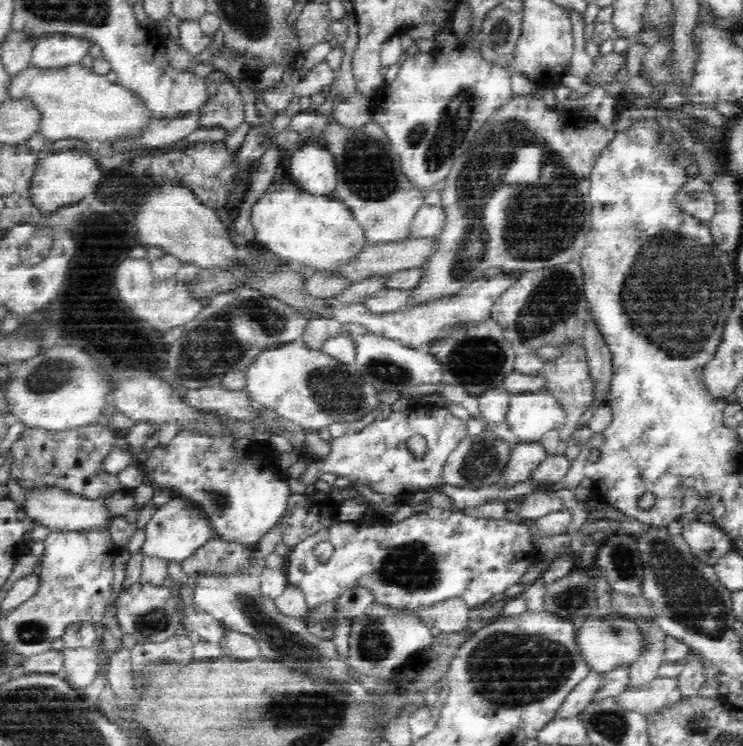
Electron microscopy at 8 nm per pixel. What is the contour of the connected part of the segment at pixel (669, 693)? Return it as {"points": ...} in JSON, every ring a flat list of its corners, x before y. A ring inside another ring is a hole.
{"points":[[656,677,646,690,619,694,620,701,624,701,626,707,630,707,646,716,658,716,666,708,672,708,681,700,677,681,673,678]]}

